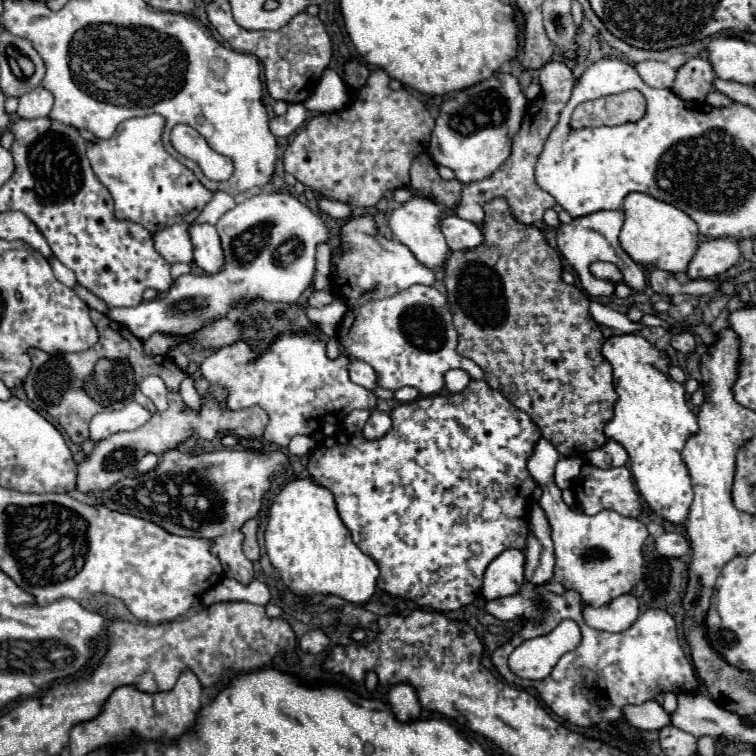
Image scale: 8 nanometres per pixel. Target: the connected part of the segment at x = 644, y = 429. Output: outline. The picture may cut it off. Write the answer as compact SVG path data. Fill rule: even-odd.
M638 334L610 336L602 346L602 354L614 368L614 372L612 372L614 374L614 390L618 394L618 402L614 404L614 418L606 424L604 434L606 434L606 438L610 438L626 448L626 452L630 456L632 476L636 480L636 486L638 486L642 498L650 504L650 508L658 516L670 520L672 524L682 524L682 522L686 522L688 508L692 504L692 482L690 482L688 468L682 460L682 448L684 448L684 442L690 436L690 432L698 430L696 416L684 400L686 390L682 384L674 382L668 376L668 372L664 372L660 368L666 364L664 354L654 344L650 344L648 340L644 340Z

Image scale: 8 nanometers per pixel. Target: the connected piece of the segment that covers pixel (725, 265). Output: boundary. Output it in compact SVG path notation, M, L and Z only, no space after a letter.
M710 238L704 240L690 260L688 276L694 278L714 278L732 268L740 258L740 248L730 238Z

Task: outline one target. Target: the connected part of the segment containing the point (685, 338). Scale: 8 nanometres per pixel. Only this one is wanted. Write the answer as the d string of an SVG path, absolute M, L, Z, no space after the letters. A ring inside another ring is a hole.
M678 332L678 334L672 334L672 346L678 350L678 352L692 352L696 342L694 342L694 336L688 334L688 332Z

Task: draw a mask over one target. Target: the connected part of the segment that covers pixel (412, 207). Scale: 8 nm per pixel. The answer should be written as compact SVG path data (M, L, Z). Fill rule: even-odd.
M412 196L406 204L398 206L388 224L392 228L392 234L394 234L394 240L402 242L404 246L410 248L410 252L416 256L416 260L424 266L428 266L430 270L438 270L444 260L446 260L446 254L448 254L448 246L446 246L446 240L438 228L438 214L442 212L442 208L428 200L428 198L420 198L420 196Z

